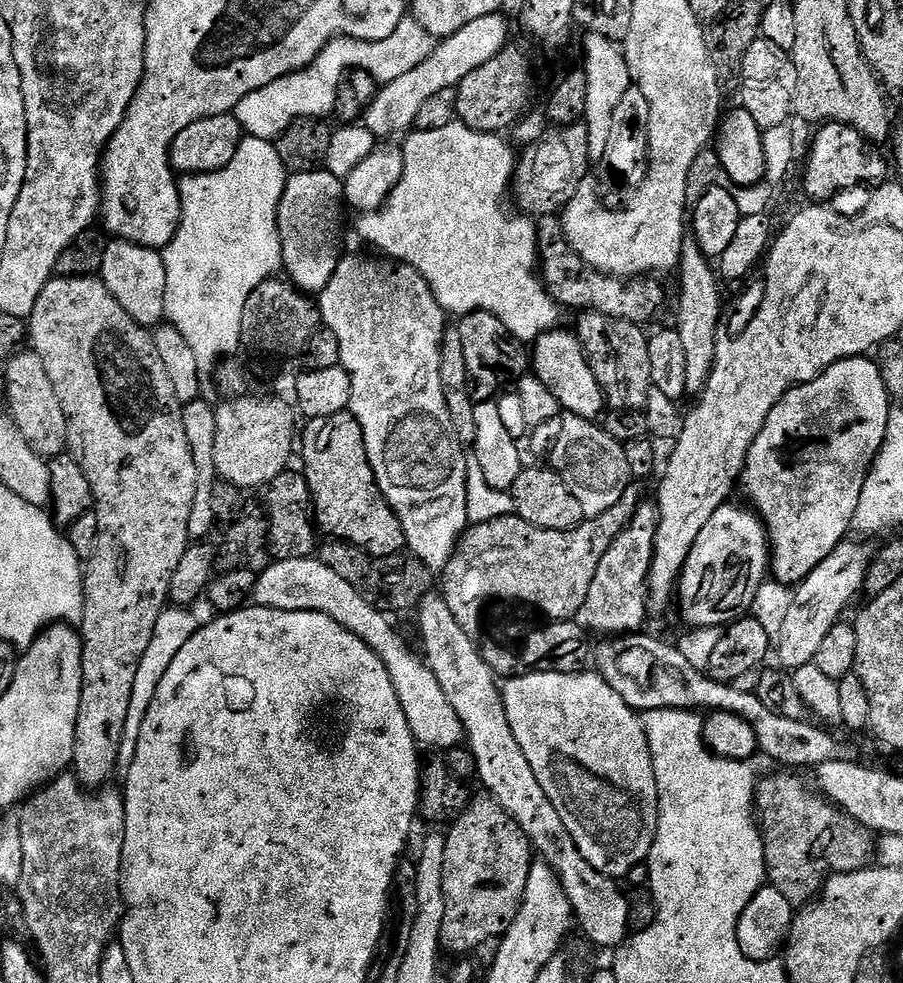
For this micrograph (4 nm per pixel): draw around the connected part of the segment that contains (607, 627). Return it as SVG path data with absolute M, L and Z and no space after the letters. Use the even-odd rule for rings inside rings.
M641 503L630 526L626 526L626 530L614 538L610 550L602 554L602 562L598 562L598 571L594 573L594 582L590 582L590 594L586 594L586 602L580 611L585 629L627 634L639 633L645 627L644 616L649 615L648 575L654 558L659 517L655 503Z

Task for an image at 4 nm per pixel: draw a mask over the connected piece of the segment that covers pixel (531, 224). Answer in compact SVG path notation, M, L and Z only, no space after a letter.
M454 122L450 126L442 126L442 130L412 130L407 133L406 139L403 141L404 165L402 166L402 178L398 182L398 186L394 186L394 190L390 194L390 198L376 212L366 212L359 217L360 221L356 224L356 232L368 244L373 244L377 248L377 253L383 254L385 257L391 258L402 264L409 264L418 272L430 286L430 290L434 294L434 298L438 302L438 306L442 306L445 313L456 315L456 318L463 318L469 312L489 312L494 314L494 318L498 318L498 322L502 322L502 326L506 326L506 330L510 330L510 334L521 342L534 342L537 337L544 332L551 332L553 328L561 323L560 315L562 309L548 296L548 291L544 288L544 282L540 279L538 271L538 249L536 246L536 225L537 221L531 215L517 214L507 212L504 209L504 195L509 195L510 189L513 187L513 176L516 173L518 156L512 153L510 145L504 141L505 137L500 134L491 132L475 132L467 128L465 124Z

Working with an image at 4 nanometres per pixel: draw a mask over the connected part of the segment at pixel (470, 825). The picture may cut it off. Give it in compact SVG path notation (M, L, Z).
M487 794L481 796L481 800L473 799L468 809L452 821L444 836L446 866L442 866L442 890L446 894L446 918L442 918L440 946L445 953L472 952L479 944L503 936L518 914L526 894L526 878L530 878L534 863L532 843L518 822L514 822L514 818L497 800Z

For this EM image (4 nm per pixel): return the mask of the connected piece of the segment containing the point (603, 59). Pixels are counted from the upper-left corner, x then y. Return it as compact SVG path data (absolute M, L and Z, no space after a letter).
M588 32L584 40L584 68L582 87L586 90L586 110L582 123L589 132L589 158L592 162L603 161L609 141L611 114L622 94L633 85L626 58L617 41L607 40L602 34Z

